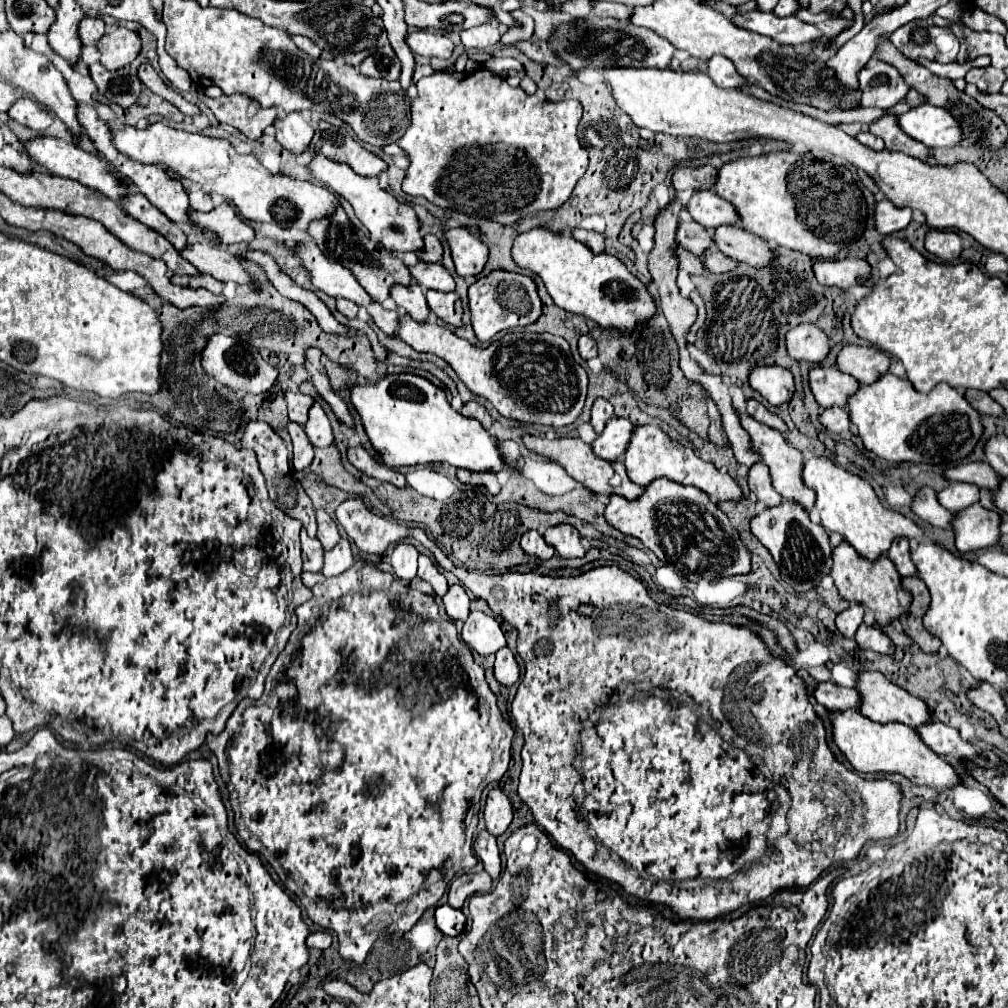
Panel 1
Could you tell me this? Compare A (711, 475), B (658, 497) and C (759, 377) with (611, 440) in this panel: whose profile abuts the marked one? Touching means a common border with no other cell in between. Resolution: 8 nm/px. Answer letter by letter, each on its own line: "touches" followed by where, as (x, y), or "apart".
A: touches (627, 444)
B: apart
C: apart

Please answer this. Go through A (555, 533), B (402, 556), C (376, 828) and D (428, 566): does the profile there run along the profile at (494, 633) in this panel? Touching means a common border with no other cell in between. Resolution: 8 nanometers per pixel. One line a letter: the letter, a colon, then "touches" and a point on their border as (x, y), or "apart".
A: apart
B: apart
C: touches (465, 642)
D: apart

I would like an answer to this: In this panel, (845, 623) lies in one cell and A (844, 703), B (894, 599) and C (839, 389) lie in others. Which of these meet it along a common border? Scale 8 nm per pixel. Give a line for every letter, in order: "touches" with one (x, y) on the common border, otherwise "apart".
A: apart
B: touches (858, 603)
C: apart

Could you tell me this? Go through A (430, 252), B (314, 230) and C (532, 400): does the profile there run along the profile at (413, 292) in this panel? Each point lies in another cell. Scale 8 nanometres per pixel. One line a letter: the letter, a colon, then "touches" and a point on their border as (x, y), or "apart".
A: apart
B: touches (398, 284)
C: touches (413, 318)

